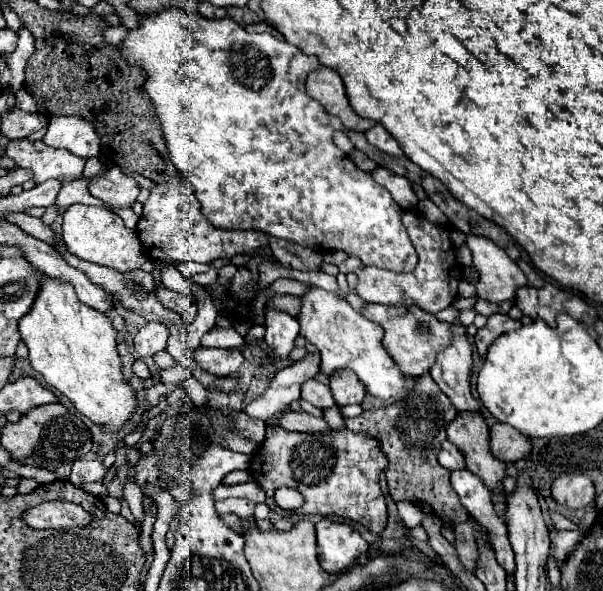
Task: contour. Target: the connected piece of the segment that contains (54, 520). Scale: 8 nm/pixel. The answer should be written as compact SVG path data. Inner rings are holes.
M51 500L39 506L27 508L23 514L23 522L35 530L49 530L49 528L83 528L89 526L93 516L85 512L79 504L65 502L65 500Z

